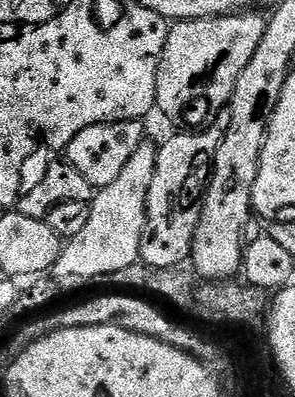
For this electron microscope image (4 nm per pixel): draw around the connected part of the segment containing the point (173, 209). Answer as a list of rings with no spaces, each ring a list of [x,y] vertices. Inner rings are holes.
[[[174,132],[166,143],[158,146],[156,172],[146,200],[146,223],[140,236],[139,259],[147,266],[178,268],[190,257],[196,224],[200,220],[197,204],[206,193],[215,143],[206,132]]]

